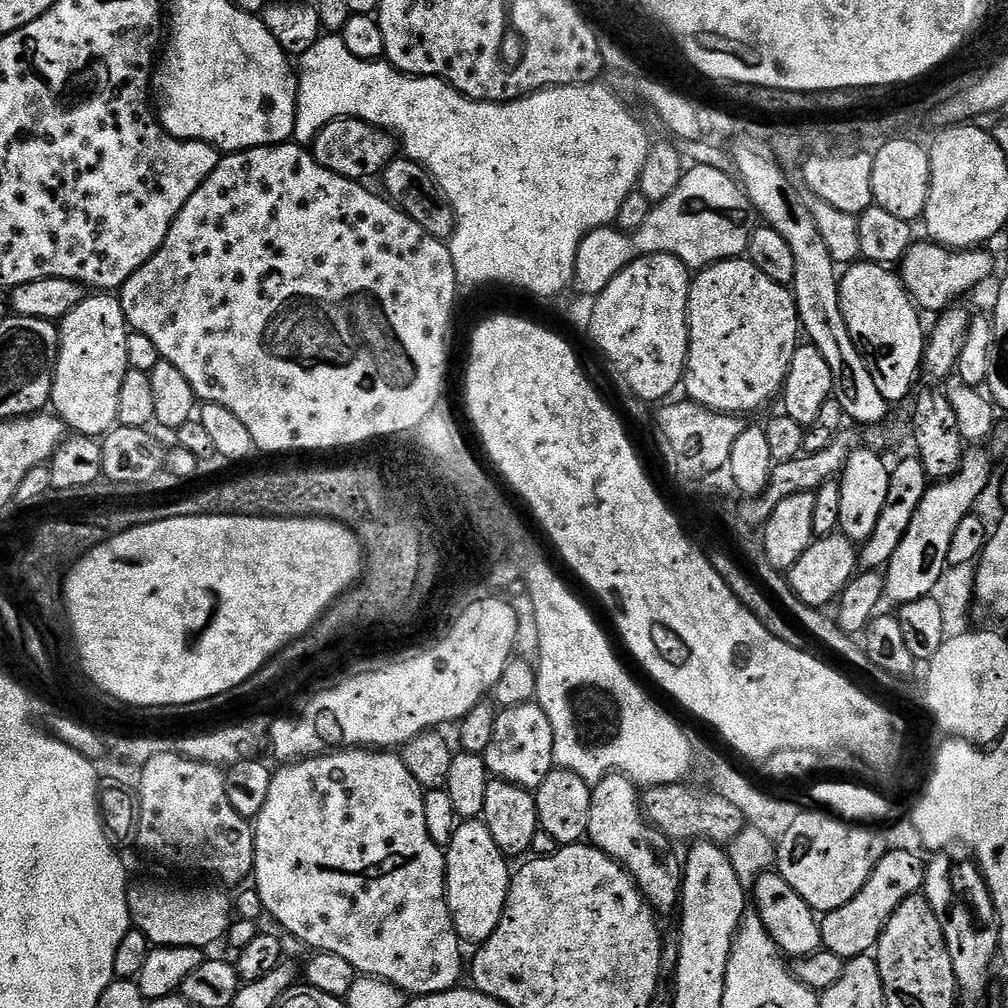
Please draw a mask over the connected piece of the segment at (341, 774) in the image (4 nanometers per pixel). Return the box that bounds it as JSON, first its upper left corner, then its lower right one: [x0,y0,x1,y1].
[252,748,466,997]

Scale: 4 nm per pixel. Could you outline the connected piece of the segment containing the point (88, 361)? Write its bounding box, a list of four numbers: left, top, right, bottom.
[50,294,130,437]

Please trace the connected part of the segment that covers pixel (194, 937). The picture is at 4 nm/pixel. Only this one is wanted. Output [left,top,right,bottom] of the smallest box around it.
[128,884,234,950]

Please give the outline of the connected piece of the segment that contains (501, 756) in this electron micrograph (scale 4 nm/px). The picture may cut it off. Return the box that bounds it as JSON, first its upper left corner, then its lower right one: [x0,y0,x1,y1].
[483,704,554,790]

